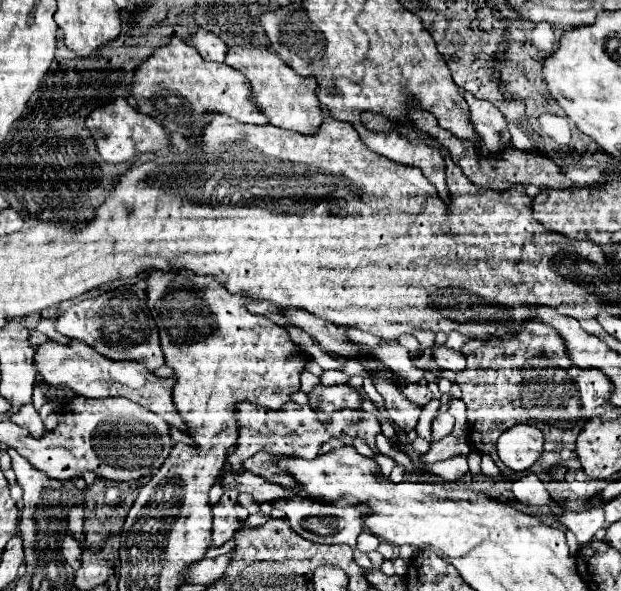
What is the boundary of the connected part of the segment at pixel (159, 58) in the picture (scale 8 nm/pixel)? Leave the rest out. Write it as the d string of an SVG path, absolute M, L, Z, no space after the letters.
M173 37L169 45L159 47L153 57L143 61L143 65L135 71L135 79L133 97L139 111L157 119L165 129L179 133L185 139L201 137L211 121L211 113L225 113L245 123L269 125L269 117L265 117L255 105L253 89L239 71L225 63L205 61L197 49L177 37Z

